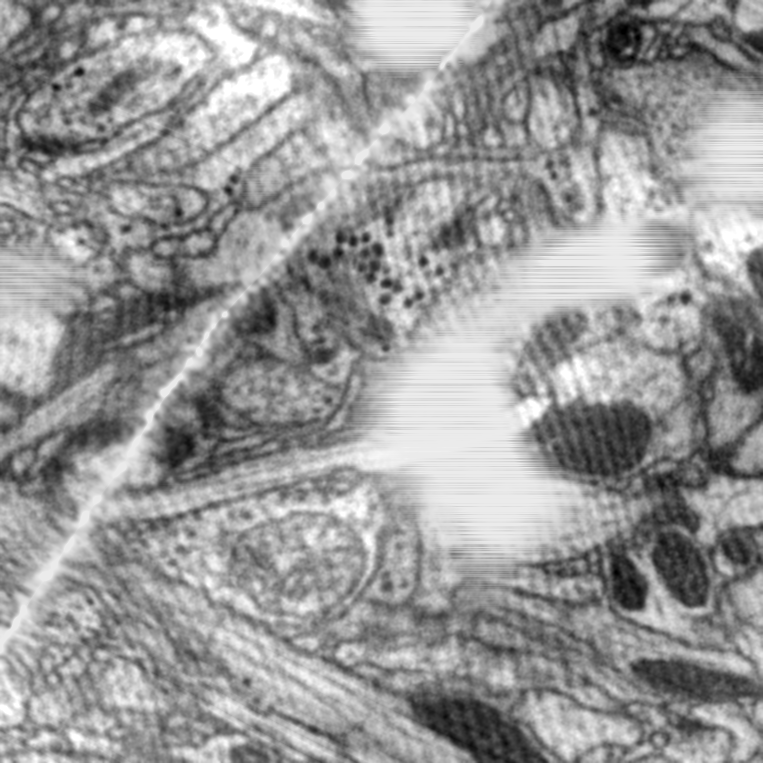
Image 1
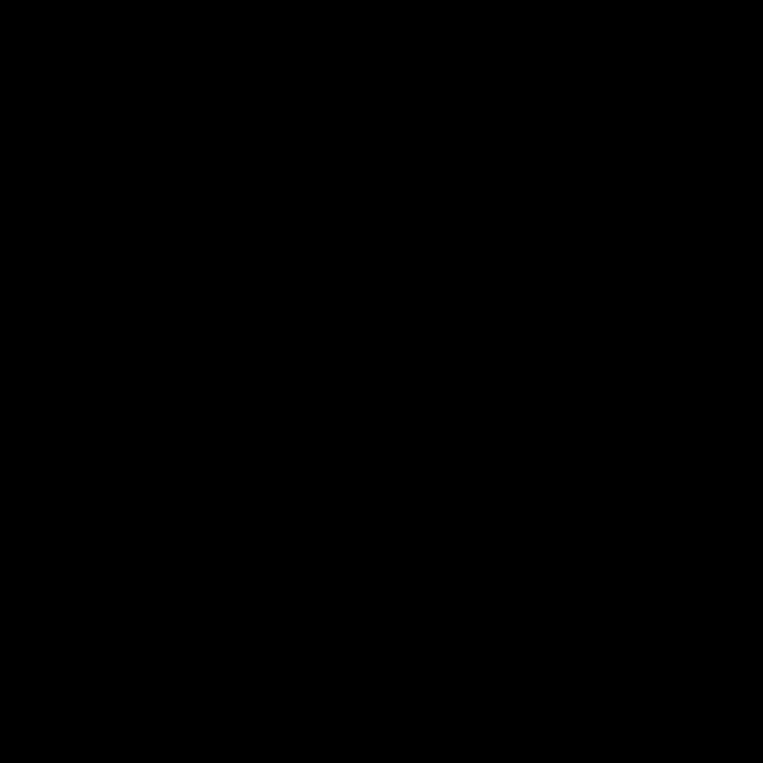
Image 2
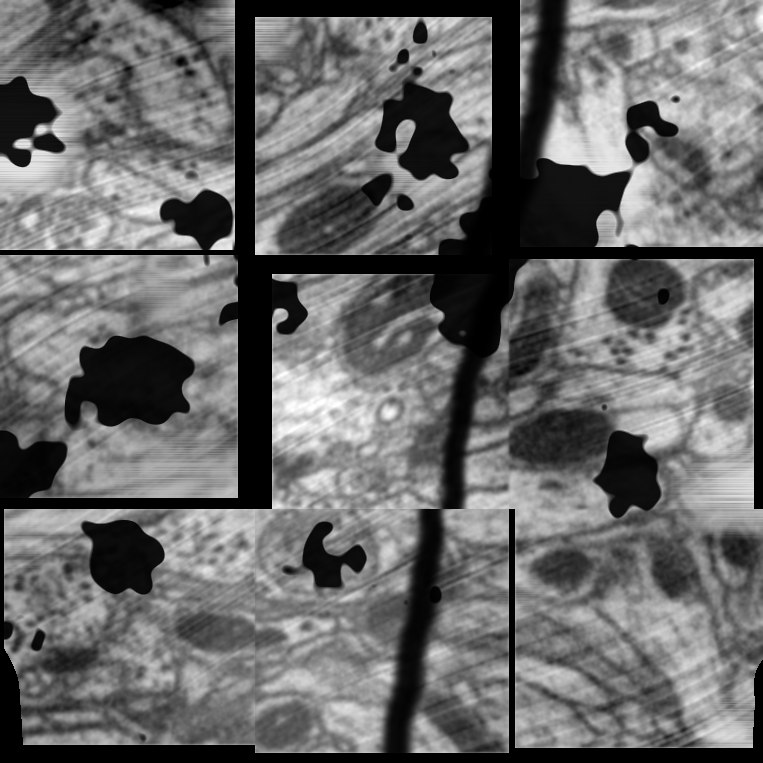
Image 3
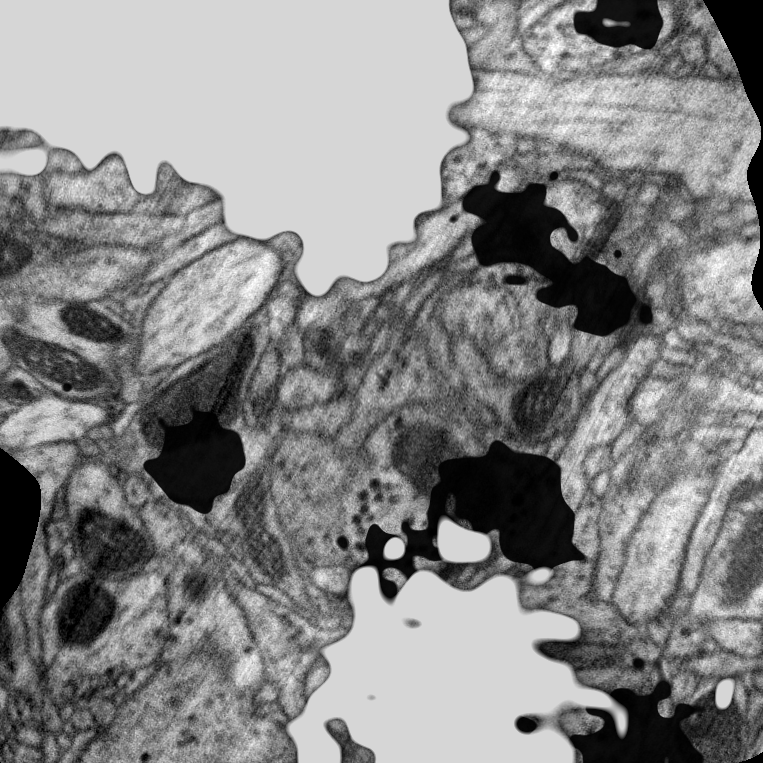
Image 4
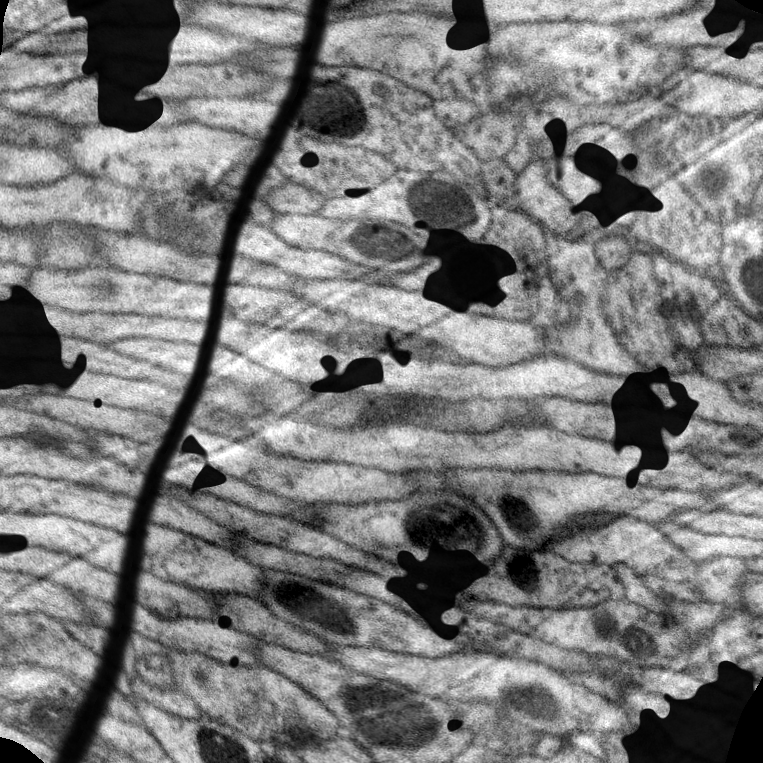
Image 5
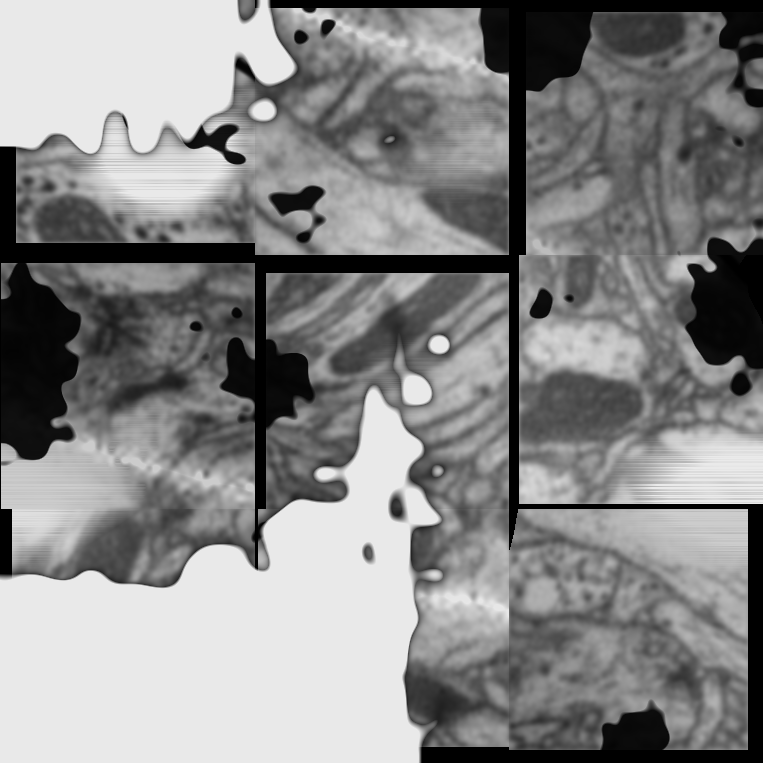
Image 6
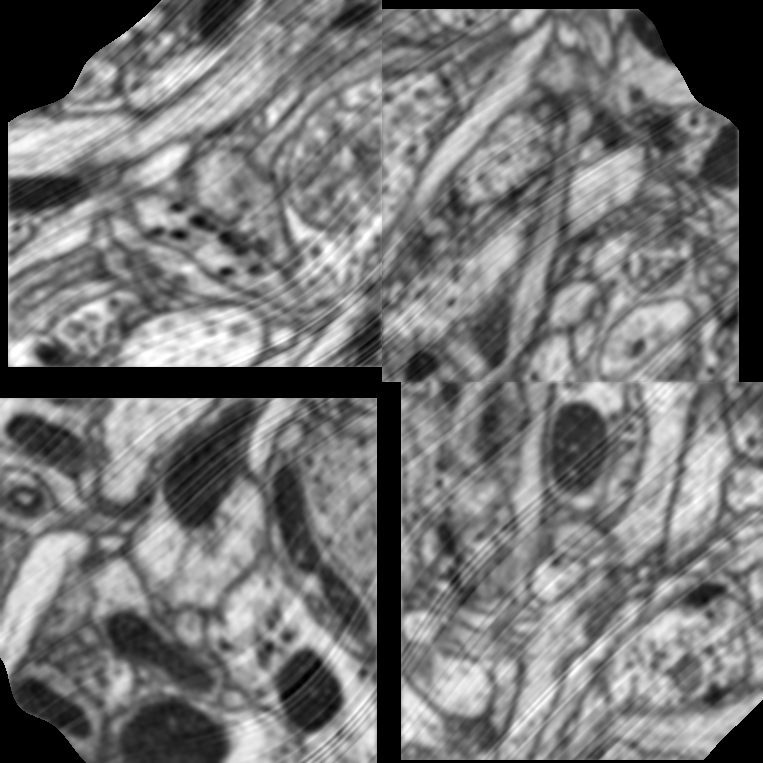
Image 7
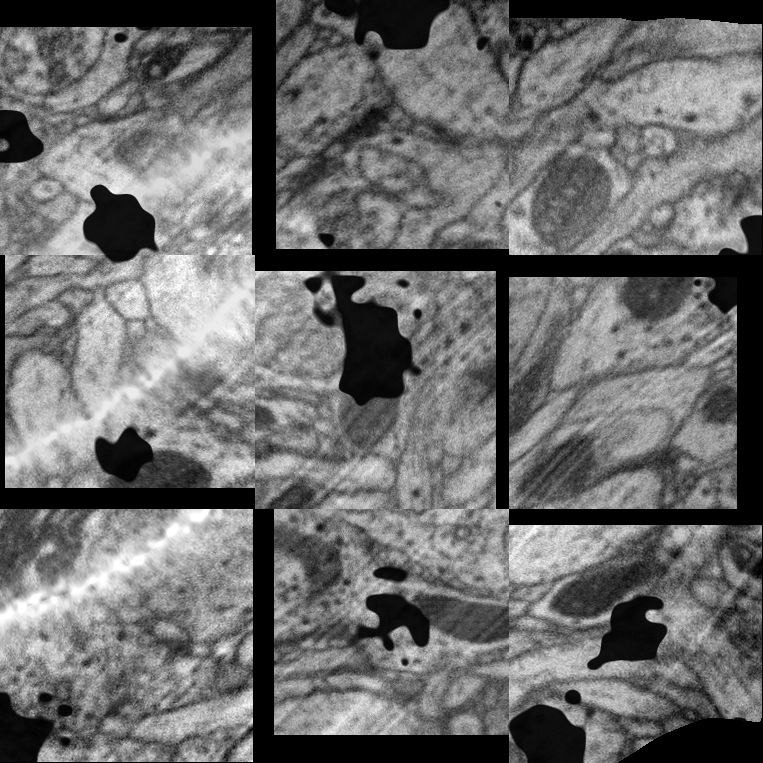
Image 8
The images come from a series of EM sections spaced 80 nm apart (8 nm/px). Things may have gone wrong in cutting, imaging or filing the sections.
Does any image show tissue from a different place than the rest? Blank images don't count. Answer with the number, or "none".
5

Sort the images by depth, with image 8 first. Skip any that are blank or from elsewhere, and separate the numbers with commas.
8, 3, 7, 1, 4, 6

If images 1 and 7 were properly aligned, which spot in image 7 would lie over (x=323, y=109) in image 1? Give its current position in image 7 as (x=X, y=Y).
(x=639, y=515)

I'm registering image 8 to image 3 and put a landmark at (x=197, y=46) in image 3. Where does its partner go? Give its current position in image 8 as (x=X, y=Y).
(x=459, y=10)

